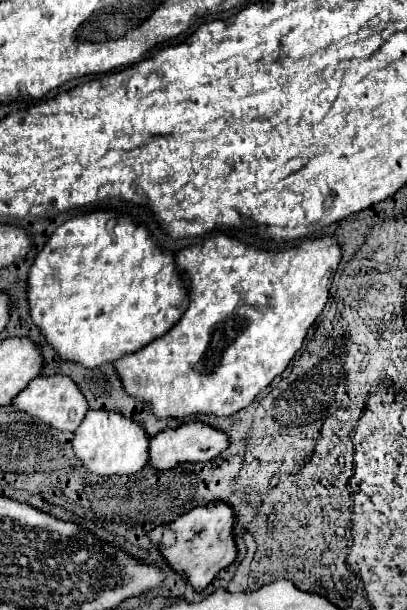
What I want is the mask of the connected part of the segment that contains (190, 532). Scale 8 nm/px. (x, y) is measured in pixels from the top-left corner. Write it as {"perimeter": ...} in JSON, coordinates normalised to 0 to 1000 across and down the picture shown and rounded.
{"perimeter":[[[516,825],[506,831],[482,831],[462,844],[447,844],[442,851],[432,851],[428,857],[413,861],[413,867],[432,874],[432,890],[408,900],[393,900],[393,893],[388,893],[388,903],[403,913],[403,920],[418,926],[418,933],[428,933],[462,959],[472,959],[477,969],[496,969],[536,943],[536,936],[545,936],[550,930],[560,930],[580,916],[570,861],[575,861],[575,841],[555,825]]]}

